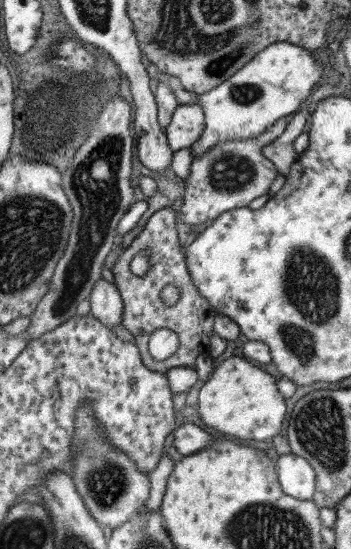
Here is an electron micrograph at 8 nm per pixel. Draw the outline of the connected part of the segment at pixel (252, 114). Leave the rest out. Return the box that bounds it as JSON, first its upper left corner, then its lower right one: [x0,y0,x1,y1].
[190,41,330,159]

